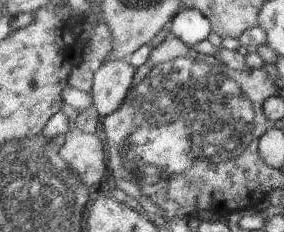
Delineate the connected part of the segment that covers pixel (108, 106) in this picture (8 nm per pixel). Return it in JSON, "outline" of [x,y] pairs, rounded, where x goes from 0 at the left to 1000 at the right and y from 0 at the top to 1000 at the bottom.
{"outline":[[[461,254],[391,272],[370,263],[335,289],[327,405],[363,513],[433,461],[468,384],[472,349],[475,302]]]}

